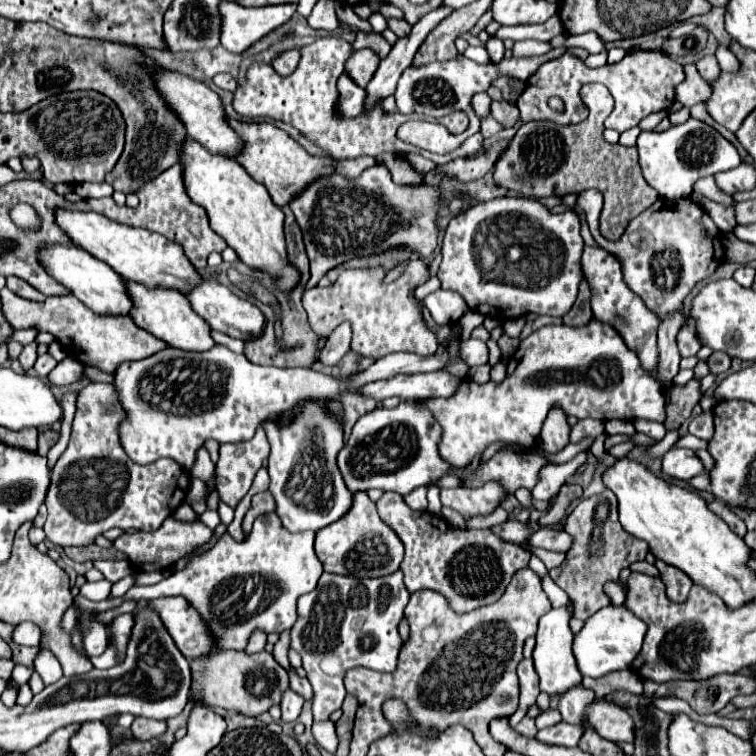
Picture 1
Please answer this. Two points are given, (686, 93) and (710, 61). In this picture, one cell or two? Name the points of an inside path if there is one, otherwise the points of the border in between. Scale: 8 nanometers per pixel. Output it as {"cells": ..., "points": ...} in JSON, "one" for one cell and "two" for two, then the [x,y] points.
{"cells":"two","points":[[696,64],[697,70],[699,70],[699,74],[701,74],[701,76],[703,76],[703,78],[705,78],[707,82],[712,83]]}

